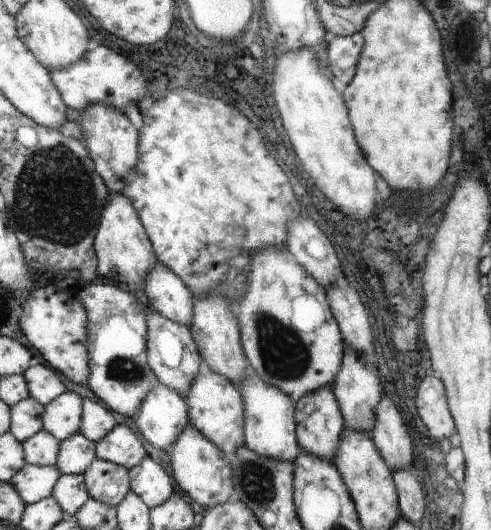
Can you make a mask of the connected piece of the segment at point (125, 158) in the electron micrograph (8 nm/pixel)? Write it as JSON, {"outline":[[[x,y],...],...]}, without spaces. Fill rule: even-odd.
{"outline":[[[107,103],[90,105],[86,111],[81,112],[81,120],[78,123],[84,135],[82,140],[89,147],[98,171],[103,175],[111,193],[124,194],[130,183],[130,175],[136,173],[136,165],[140,159],[138,133],[134,123],[130,121],[126,112]]]}

